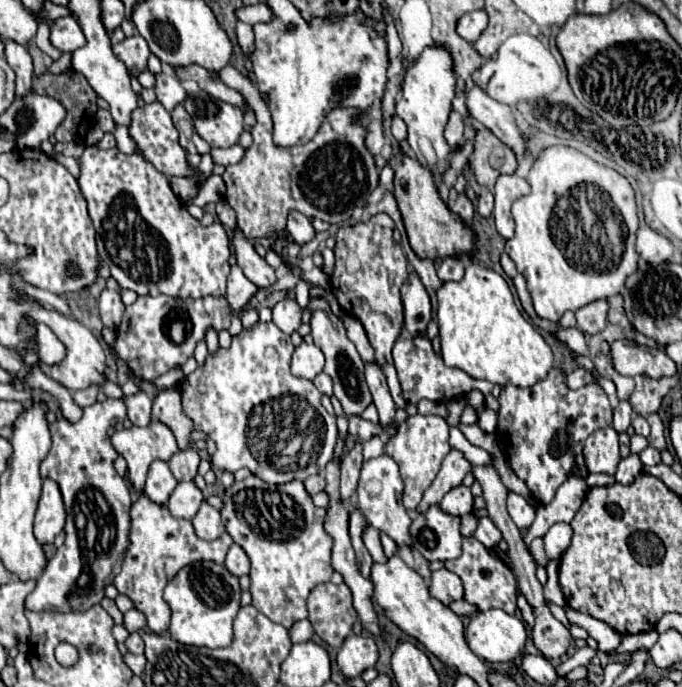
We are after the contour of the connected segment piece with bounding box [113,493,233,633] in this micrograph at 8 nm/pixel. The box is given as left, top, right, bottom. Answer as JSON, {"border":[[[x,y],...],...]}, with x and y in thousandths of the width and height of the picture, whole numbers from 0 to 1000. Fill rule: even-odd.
{"border":[[[207,718],[201,732],[192,738],[189,793],[183,799],[177,831],[166,849],[174,857],[174,863],[186,866],[198,878],[198,886],[204,886],[216,898],[216,913],[224,921],[242,921],[251,904],[251,886],[239,872],[242,852],[260,837],[262,828],[268,828],[277,820],[306,814],[324,822],[339,793],[342,785],[336,776],[327,776],[315,787],[292,785],[283,773],[280,758],[257,755],[242,735],[227,735],[216,721]]]}

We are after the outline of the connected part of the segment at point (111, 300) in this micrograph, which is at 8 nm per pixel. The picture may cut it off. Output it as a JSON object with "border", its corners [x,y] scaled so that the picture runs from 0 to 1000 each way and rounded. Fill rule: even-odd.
{"border":[[[151,421],[148,432],[145,432],[145,453],[148,453],[148,464],[157,476],[169,479],[180,461],[183,444],[177,441],[174,424],[166,421]]]}

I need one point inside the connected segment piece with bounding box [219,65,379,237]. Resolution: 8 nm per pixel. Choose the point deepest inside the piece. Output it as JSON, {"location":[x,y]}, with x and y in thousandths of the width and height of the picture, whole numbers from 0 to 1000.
{"location":[481,258]}

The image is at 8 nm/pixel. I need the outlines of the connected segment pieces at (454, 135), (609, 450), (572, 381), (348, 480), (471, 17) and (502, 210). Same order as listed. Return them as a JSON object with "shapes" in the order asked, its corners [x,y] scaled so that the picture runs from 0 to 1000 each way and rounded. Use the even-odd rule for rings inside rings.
{"shapes":[[[[664,162],[658,167],[658,179],[652,185],[652,205],[661,214],[670,214],[670,208],[676,205],[676,199],[679,199],[679,170],[670,162]]],[[[899,622],[870,627],[855,651],[855,665],[864,689],[902,691],[908,674],[908,642]]],[[[843,537],[840,543],[831,546],[831,563],[834,566],[849,566],[849,563],[855,563],[861,557],[870,557],[870,555],[872,555],[870,546],[864,540],[858,540],[858,537]]],[[[523,645],[521,654],[500,674],[500,703],[497,703],[497,709],[500,709],[500,723],[506,729],[515,729],[515,723],[521,721],[521,712],[523,712],[523,703],[526,703],[529,674],[532,674],[529,645]]],[[[708,13],[682,19],[682,22],[670,31],[670,48],[673,48],[682,60],[688,60],[688,63],[699,60],[711,39],[714,39],[714,19],[711,19]]],[[[738,255],[729,261],[726,272],[723,272],[723,284],[726,284],[726,304],[723,304],[723,316],[726,316],[726,328],[735,345],[749,348],[752,336],[755,336],[755,325],[752,325],[752,313],[749,313],[749,298],[752,293],[758,293],[761,287],[773,284],[776,266],[767,258],[752,255]]]]}

